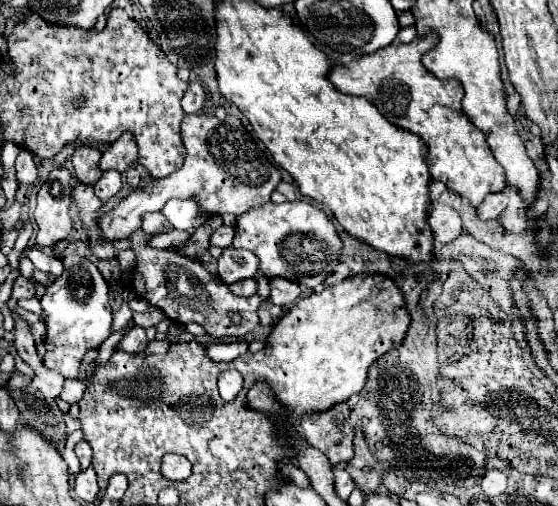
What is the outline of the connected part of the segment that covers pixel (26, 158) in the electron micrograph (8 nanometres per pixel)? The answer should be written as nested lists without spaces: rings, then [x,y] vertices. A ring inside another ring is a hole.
[[[22,150],[16,158],[16,172],[20,184],[32,184],[38,178],[38,170],[34,164],[34,154],[28,150]]]

